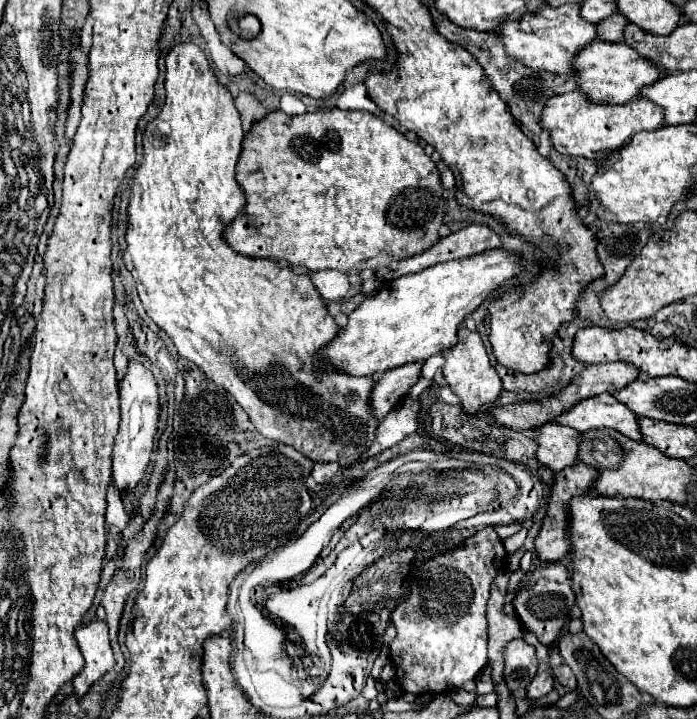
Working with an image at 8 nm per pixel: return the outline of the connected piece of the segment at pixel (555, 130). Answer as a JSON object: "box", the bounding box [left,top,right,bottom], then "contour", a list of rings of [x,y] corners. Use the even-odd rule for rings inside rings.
{"box":[539,90,663,160],"contour":[[[575,90],[549,98],[541,112],[539,124],[545,130],[549,130],[551,142],[557,152],[565,156],[585,156],[585,158],[601,160],[601,156],[625,146],[637,132],[661,128],[663,110],[659,110],[659,106],[653,106],[653,102],[645,98],[633,98],[633,102],[619,106],[595,104],[589,102],[583,92]]]}

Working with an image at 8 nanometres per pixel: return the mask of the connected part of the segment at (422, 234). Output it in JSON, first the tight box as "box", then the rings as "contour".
{"box":[223,108,445,274],"contour":[[[331,108],[331,110],[313,110],[299,116],[287,116],[283,110],[269,112],[265,118],[257,120],[251,126],[251,130],[245,134],[243,150],[235,168],[235,180],[237,184],[241,184],[247,204],[243,212],[235,218],[235,222],[229,222],[229,226],[225,228],[223,238],[227,240],[227,244],[243,256],[285,260],[291,266],[305,266],[311,272],[327,270],[327,268],[333,268],[345,274],[363,272],[365,268],[379,270],[379,268],[391,266],[393,262],[421,254],[423,250],[427,250],[439,240],[439,228],[443,226],[443,216],[445,216],[445,198],[443,198],[443,188],[439,180],[439,170],[435,168],[431,158],[423,152],[419,142],[405,138],[403,132],[385,124],[379,116],[369,114],[369,112],[359,112],[359,110]]]}

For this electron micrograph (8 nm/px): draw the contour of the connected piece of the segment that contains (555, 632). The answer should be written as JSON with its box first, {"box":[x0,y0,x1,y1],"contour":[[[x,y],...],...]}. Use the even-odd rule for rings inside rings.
{"box":[513,564,575,646],"contour":[[[545,564],[545,566],[535,568],[525,588],[515,594],[513,606],[527,632],[533,632],[537,640],[545,646],[553,644],[559,638],[565,624],[569,622],[569,612],[575,606],[575,596],[571,590],[571,578],[569,578],[567,568],[563,564]],[[529,588],[531,588],[531,594],[529,594]]]}

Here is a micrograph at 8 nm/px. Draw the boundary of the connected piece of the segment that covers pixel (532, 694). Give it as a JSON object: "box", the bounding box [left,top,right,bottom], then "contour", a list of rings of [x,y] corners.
{"box":[527,672,555,700],"contour":[[[539,672],[535,674],[535,678],[529,682],[527,686],[527,696],[531,700],[539,700],[541,696],[549,694],[553,690],[553,684],[555,684],[555,678],[549,674],[549,672]]]}

